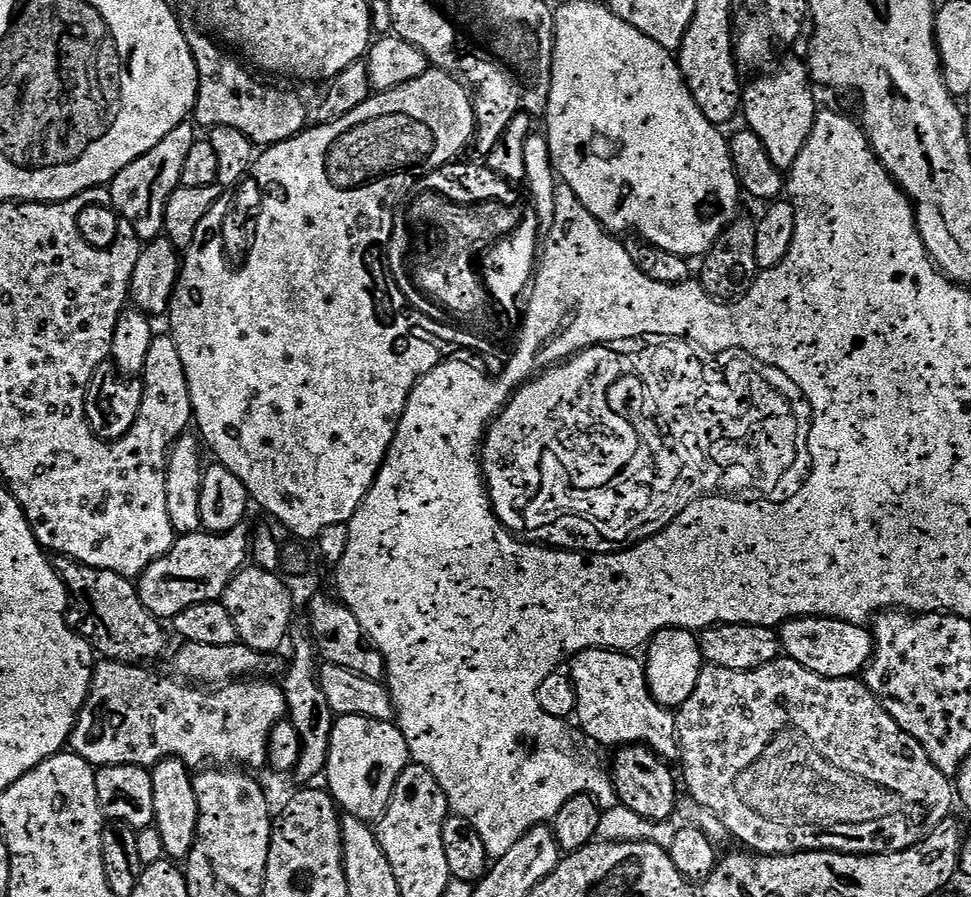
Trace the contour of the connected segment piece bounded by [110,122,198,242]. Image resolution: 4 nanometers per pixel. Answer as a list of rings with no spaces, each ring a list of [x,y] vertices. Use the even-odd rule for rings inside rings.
[[[185,122],[174,126],[174,130],[170,130],[170,134],[166,134],[166,138],[162,138],[162,142],[154,146],[154,150],[130,162],[130,166],[123,168],[112,179],[110,191],[116,211],[122,219],[130,222],[130,226],[134,226],[134,234],[141,242],[149,242],[162,236],[166,202],[170,202],[170,194],[181,187],[182,165],[186,163],[190,146],[194,146],[196,139],[198,128],[195,123]]]

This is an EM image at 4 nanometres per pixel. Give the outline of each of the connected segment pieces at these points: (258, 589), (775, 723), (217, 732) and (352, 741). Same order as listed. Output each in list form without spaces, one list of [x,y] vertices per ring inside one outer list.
[[[246,566],[231,580],[222,597],[222,603],[234,619],[237,637],[259,652],[272,654],[279,651],[292,624],[294,600],[280,577],[257,566]]]
[[[778,658],[774,662],[770,662],[766,666],[762,666],[758,670],[750,670],[749,672],[735,672],[734,670],[726,670],[725,668],[714,668],[705,666],[700,672],[698,678],[698,686],[694,686],[694,694],[690,694],[690,698],[686,698],[686,702],[676,712],[676,733],[678,734],[678,742],[680,743],[680,754],[678,757],[679,771],[682,773],[682,784],[688,787],[687,795],[694,802],[698,802],[702,806],[706,806],[706,810],[710,810],[722,822],[722,826],[726,826],[729,837],[733,841],[741,840],[745,849],[751,850],[753,853],[762,856],[789,856],[795,852],[849,852],[852,856],[878,856],[885,852],[905,852],[906,849],[915,846],[919,840],[929,836],[932,831],[942,821],[949,819],[952,808],[952,800],[954,804],[954,784],[949,777],[942,774],[942,770],[935,768],[930,762],[930,758],[926,754],[926,750],[922,750],[922,746],[910,734],[906,734],[906,730],[902,730],[902,726],[898,726],[898,722],[894,722],[894,718],[890,718],[890,714],[886,714],[883,706],[876,701],[876,696],[865,686],[863,682],[856,678],[847,680],[825,680],[823,676],[814,674],[810,670],[806,670],[798,662],[787,658]]]
[[[101,659],[99,663],[93,667],[92,685],[88,691],[88,697],[82,706],[82,710],[78,714],[75,726],[72,728],[72,739],[70,741],[71,751],[75,752],[77,756],[82,757],[87,764],[101,768],[105,768],[106,766],[138,766],[139,768],[151,769],[152,765],[160,760],[167,760],[169,758],[180,760],[189,770],[200,770],[205,766],[212,765],[239,766],[244,770],[256,770],[252,768],[261,767],[263,769],[265,765],[267,765],[266,746],[270,738],[270,730],[274,730],[276,723],[285,719],[288,711],[284,690],[279,683],[273,682],[268,678],[245,678],[231,684],[221,684],[213,688],[208,686],[189,686],[187,683],[181,682],[176,678],[167,680],[164,676],[155,676],[154,673],[147,672],[148,670],[149,669],[144,666],[120,664],[117,660],[105,659]]]
[[[342,716],[337,719],[330,734],[326,788],[347,815],[365,822],[376,822],[388,809],[394,786],[409,763],[406,738],[402,738],[395,723],[361,716]]]

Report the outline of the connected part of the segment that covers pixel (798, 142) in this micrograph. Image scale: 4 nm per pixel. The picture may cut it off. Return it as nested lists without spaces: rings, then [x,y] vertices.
[[[803,59],[788,60],[777,72],[771,72],[757,75],[753,79],[756,81],[749,88],[747,85],[743,89],[742,120],[744,116],[745,122],[748,123],[745,124],[747,131],[758,134],[758,138],[762,138],[762,146],[766,146],[766,154],[770,154],[770,162],[774,162],[776,168],[790,170],[794,166],[798,154],[802,154],[802,150],[814,130],[814,122],[816,121],[816,113],[818,111],[816,96],[812,93],[814,84],[810,79],[807,63]]]

